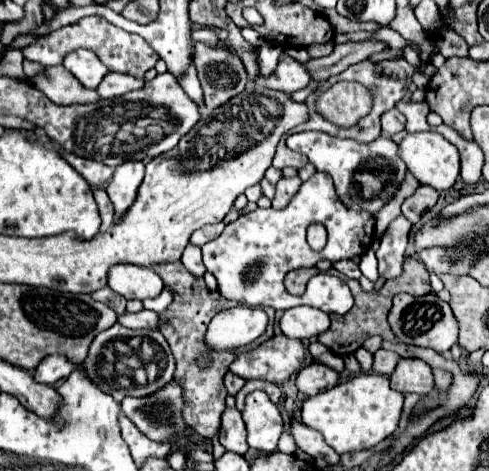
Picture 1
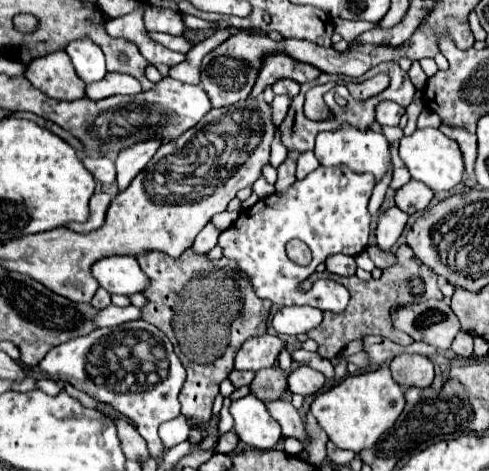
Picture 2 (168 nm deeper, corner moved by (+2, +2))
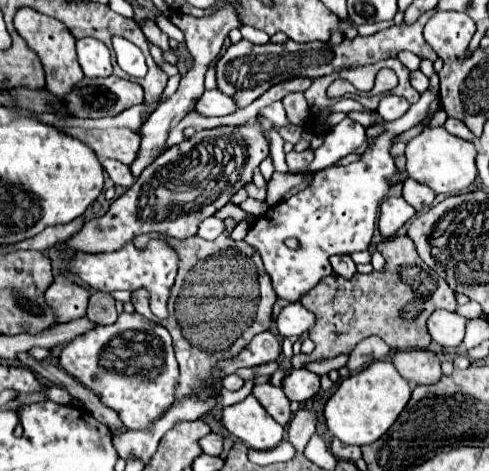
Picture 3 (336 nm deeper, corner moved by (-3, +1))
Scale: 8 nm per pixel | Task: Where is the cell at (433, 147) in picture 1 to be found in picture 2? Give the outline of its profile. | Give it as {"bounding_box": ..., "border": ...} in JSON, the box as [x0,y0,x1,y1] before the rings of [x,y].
{"bounding_box":[400,128,464,192],"border":[[[436,128],[416,130],[412,136],[404,136],[400,140],[400,158],[404,160],[410,176],[414,180],[424,182],[434,192],[452,190],[462,180],[462,174],[464,174],[464,162],[462,162],[462,152],[458,144]]]}

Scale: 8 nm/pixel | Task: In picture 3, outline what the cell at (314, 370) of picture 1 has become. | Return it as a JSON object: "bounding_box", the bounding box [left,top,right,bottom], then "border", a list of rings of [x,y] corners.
{"bounding_box":[283,369,319,401],"border":[[[295,369],[285,377],[283,391],[291,401],[307,401],[319,391],[319,377],[309,369]]]}

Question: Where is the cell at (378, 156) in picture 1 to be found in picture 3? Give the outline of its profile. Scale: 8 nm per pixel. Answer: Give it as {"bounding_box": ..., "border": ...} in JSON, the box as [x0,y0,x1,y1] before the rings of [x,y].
{"bounding_box":[307,117,367,171],"border":[[[345,117],[339,125],[335,125],[331,129],[331,133],[327,133],[323,137],[323,145],[319,149],[315,149],[315,159],[311,161],[311,165],[307,169],[321,171],[325,167],[339,163],[339,159],[343,159],[349,153],[355,153],[359,147],[363,147],[365,139],[367,139],[367,129],[361,123]]]}

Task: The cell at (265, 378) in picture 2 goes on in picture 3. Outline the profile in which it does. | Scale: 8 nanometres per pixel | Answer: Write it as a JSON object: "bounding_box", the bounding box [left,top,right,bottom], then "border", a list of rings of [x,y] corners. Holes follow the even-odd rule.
{"bounding_box":[289,235,455,371],"border":[[[407,235],[385,239],[381,243],[381,255],[387,261],[383,271],[373,271],[369,275],[355,273],[353,279],[329,275],[303,295],[301,303],[317,317],[317,323],[309,329],[315,351],[309,355],[294,355],[289,371],[301,369],[311,361],[333,359],[341,353],[349,355],[355,345],[369,335],[379,335],[393,349],[425,349],[431,343],[425,321],[435,309],[455,311],[455,291],[425,265]],[[411,283],[419,283],[419,287],[413,287]]]}

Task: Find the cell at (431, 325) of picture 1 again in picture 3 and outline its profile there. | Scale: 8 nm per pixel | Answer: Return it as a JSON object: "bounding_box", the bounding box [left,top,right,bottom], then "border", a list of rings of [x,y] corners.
{"bounding_box":[427,311,467,347],"border":[[[435,311],[427,319],[427,331],[431,339],[441,347],[457,347],[465,337],[467,319],[451,311]]]}

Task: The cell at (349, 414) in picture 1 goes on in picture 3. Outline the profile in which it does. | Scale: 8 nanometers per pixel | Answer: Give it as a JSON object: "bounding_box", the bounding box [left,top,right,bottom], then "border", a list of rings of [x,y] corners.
{"bounding_box":[325,361,411,445],"border":[[[377,361],[371,367],[341,381],[337,391],[325,403],[325,421],[329,431],[345,445],[367,445],[377,441],[399,417],[411,397],[409,383],[397,373],[391,361]]]}

